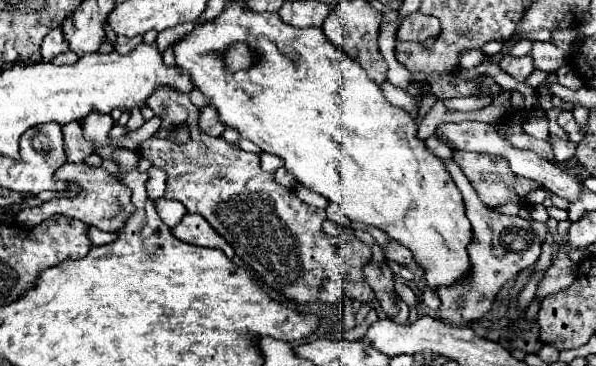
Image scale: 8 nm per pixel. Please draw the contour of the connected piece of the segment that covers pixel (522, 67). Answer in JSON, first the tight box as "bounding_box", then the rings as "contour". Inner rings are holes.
{"bounding_box":[499,56,535,80],"contour":[[[505,56],[499,64],[499,68],[503,72],[507,72],[509,76],[517,78],[517,80],[527,80],[527,76],[535,70],[533,60],[530,56],[521,56],[521,58],[513,58],[513,56]]]}

